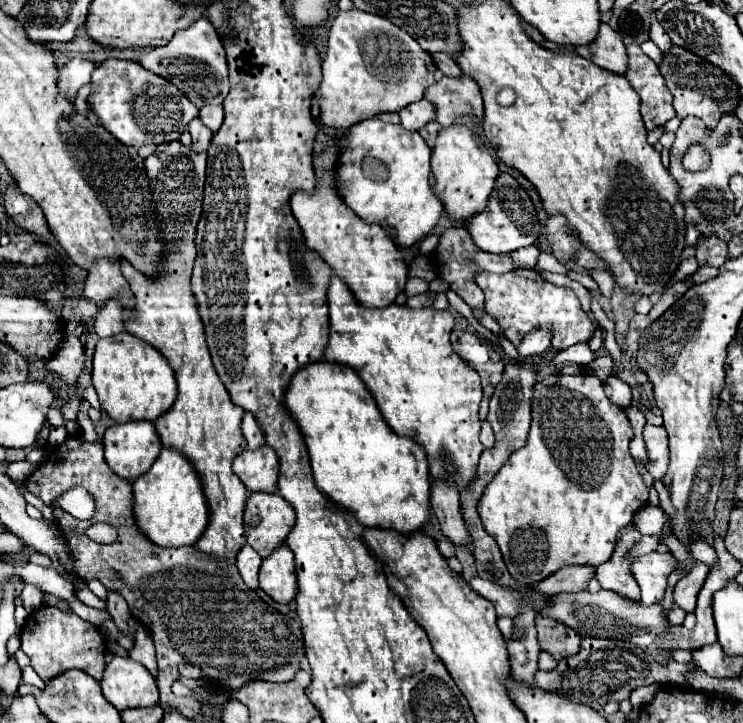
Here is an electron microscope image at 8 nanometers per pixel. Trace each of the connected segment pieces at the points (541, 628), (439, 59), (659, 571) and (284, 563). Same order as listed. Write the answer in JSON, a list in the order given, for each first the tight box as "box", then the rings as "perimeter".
[{"box":[535,614,581,660],"perimeter":[[[541,614],[535,618],[535,624],[537,624],[537,632],[539,632],[541,650],[549,652],[555,660],[573,656],[579,650],[581,636],[575,630],[571,630],[569,626],[555,622],[553,618],[547,618]]]},{"box":[433,54,463,76],"perimeter":[[[433,54],[433,60],[435,60],[437,68],[443,74],[447,74],[447,76],[459,76],[459,74],[463,74],[461,68],[459,68],[459,64],[455,62],[455,58],[449,56],[449,54]]]},{"box":[633,552,677,604],"perimeter":[[[661,552],[639,556],[633,562],[633,576],[641,586],[643,604],[655,604],[663,600],[663,594],[667,590],[667,576],[677,566],[673,562],[675,562],[673,554],[661,554]]]},{"box":[259,544,297,604],"perimeter":[[[281,544],[271,556],[263,560],[259,570],[259,588],[279,604],[289,604],[297,596],[293,552],[287,548],[287,544]]]}]

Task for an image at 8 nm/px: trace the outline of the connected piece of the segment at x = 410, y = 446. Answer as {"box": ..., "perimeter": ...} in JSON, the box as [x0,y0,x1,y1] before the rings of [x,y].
{"box":[283,360,431,534],"perimeter":[[[329,360],[313,362],[311,366],[297,370],[291,386],[287,386],[287,398],[283,398],[283,402],[287,402],[287,410],[291,410],[299,422],[299,430],[309,450],[313,478],[323,494],[327,494],[339,506],[351,510],[363,526],[393,528],[397,532],[409,534],[419,530],[429,520],[431,486],[427,456],[419,444],[411,442],[411,438],[397,436],[387,426],[371,392],[365,388],[355,370]]]}

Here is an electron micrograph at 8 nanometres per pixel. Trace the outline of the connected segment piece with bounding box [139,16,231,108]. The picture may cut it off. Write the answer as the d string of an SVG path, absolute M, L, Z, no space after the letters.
M203 16L197 22L193 22L187 30L177 32L167 46L143 50L143 56L139 58L139 62L147 70L173 82L199 108L207 104L221 104L231 90L223 42L219 34L215 34L215 28L211 26L211 22L207 22Z

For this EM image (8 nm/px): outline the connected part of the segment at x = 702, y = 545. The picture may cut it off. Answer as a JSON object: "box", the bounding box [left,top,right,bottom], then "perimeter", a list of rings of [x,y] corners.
{"box":[691,542,717,566],"perimeter":[[[695,542],[695,546],[691,546],[691,552],[693,552],[693,558],[697,558],[699,562],[703,562],[707,566],[713,566],[717,560],[713,546],[709,546],[707,542]]]}

